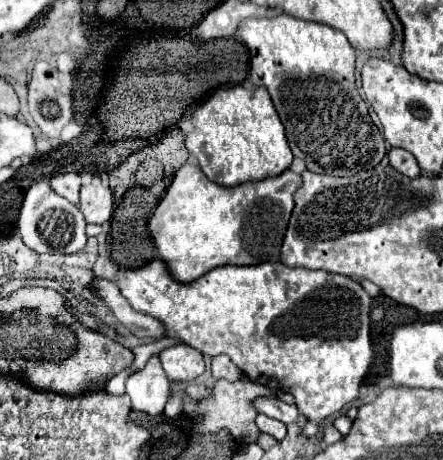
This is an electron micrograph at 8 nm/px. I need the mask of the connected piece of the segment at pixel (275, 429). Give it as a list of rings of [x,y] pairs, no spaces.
[[[257,415],[255,423],[257,423],[261,433],[269,433],[279,441],[285,437],[285,423],[281,423],[277,419],[271,419],[271,417],[265,417],[265,415]]]

